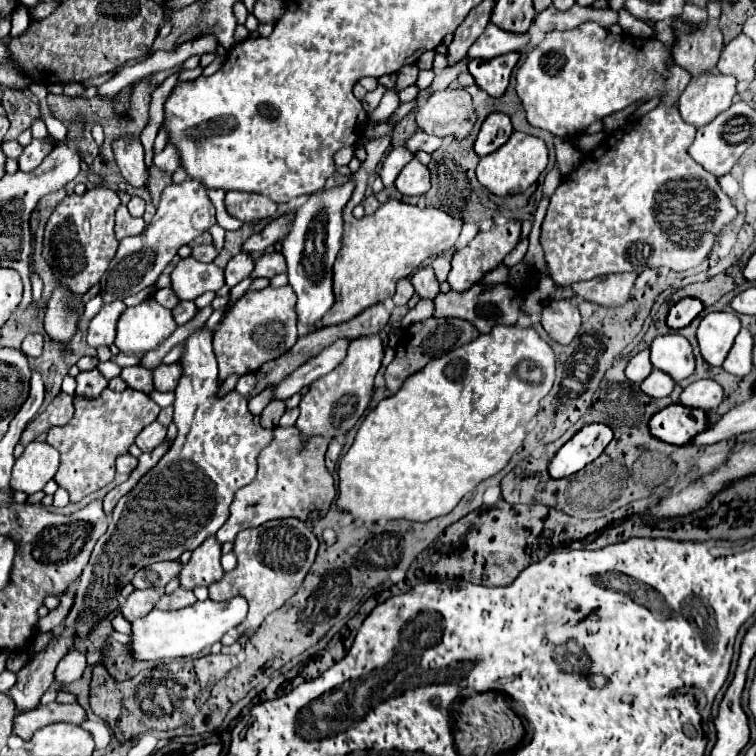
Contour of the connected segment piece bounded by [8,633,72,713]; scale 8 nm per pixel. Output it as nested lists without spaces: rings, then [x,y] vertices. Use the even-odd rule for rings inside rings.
[[[56,635],[48,649],[40,655],[34,655],[20,671],[18,671],[18,681],[16,687],[8,691],[12,701],[16,703],[16,711],[32,711],[40,705],[42,695],[50,689],[54,683],[54,669],[58,661],[68,653],[68,647],[72,645],[72,635]]]

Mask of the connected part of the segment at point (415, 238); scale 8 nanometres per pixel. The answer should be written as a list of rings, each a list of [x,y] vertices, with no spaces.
[[[390,199],[378,209],[378,213],[364,215],[362,219],[356,219],[352,215],[352,207],[346,205],[342,249],[334,261],[336,307],[326,313],[322,325],[344,323],[368,309],[368,305],[376,305],[386,297],[392,297],[396,293],[396,283],[412,277],[422,261],[454,247],[462,225],[462,217],[452,217],[442,209],[408,205],[396,199]]]

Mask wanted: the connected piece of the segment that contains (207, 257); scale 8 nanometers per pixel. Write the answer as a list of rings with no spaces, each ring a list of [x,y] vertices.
[[[198,245],[192,249],[192,257],[202,263],[210,263],[216,255],[218,255],[218,251],[214,249],[214,245]]]

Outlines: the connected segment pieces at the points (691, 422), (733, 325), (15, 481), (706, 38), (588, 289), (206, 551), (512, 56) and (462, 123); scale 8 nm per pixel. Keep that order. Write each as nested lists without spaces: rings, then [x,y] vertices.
[[[682,403],[668,405],[650,419],[650,433],[670,445],[690,445],[696,435],[710,427],[708,413]]]
[[[716,311],[716,313],[704,315],[696,333],[704,359],[710,365],[722,365],[740,329],[742,325],[736,313]]]
[[[32,441],[16,459],[12,469],[12,489],[24,493],[42,491],[58,469],[58,451],[46,441]]]
[[[698,23],[698,29],[690,35],[676,33],[678,43],[674,47],[674,61],[688,69],[692,75],[702,75],[716,69],[724,49],[724,35],[718,27]]]
[[[616,273],[616,275],[602,275],[590,281],[580,281],[572,285],[574,293],[582,299],[604,307],[618,307],[624,305],[632,297],[632,289],[636,283],[638,273]]]
[[[212,537],[204,541],[204,545],[192,551],[190,561],[180,571],[180,587],[194,589],[194,587],[208,587],[210,583],[218,581],[224,571],[220,565],[220,543]]]
[[[506,53],[494,59],[470,59],[468,71],[472,73],[476,85],[490,97],[502,97],[510,83],[510,73],[518,63],[518,57],[518,53]]]
[[[444,89],[432,93],[416,115],[418,127],[438,137],[464,137],[470,133],[474,119],[472,97],[466,89]]]

